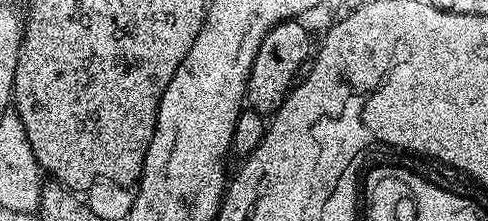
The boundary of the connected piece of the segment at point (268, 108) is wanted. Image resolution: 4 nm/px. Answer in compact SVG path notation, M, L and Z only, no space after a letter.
M300 19L283 21L271 29L266 35L266 39L262 39L262 43L258 47L258 55L254 59L254 65L248 76L248 92L246 94L247 108L253 109L255 113L275 114L293 88L298 74L305 68L313 45L312 37L308 34L304 23Z

